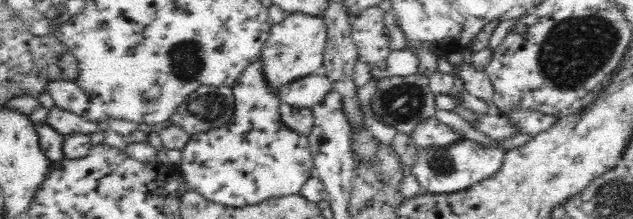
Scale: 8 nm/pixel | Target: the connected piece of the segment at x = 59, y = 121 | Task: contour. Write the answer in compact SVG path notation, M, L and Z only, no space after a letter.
M56 105L49 109L47 123L62 136L72 133L92 134L103 130L103 125Z

